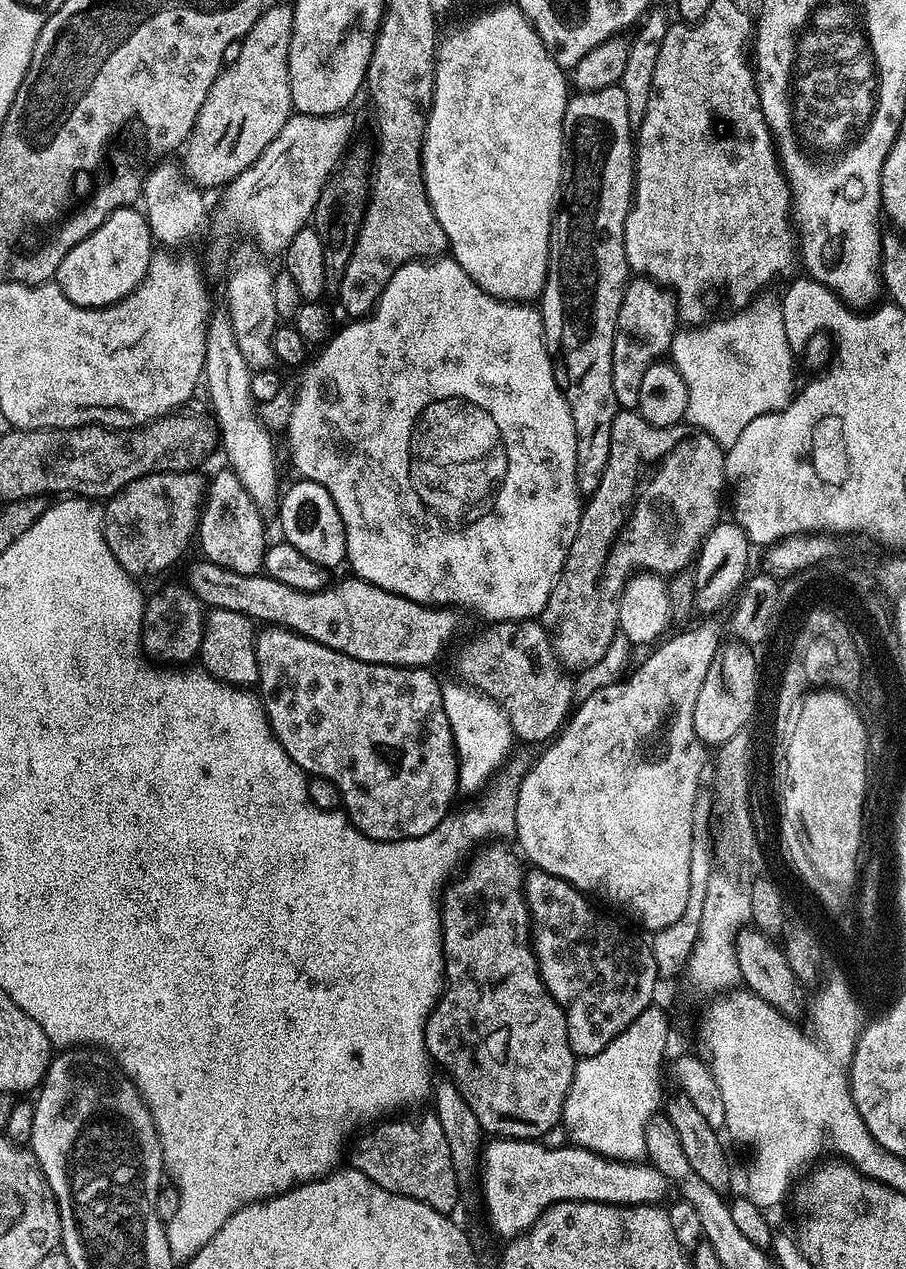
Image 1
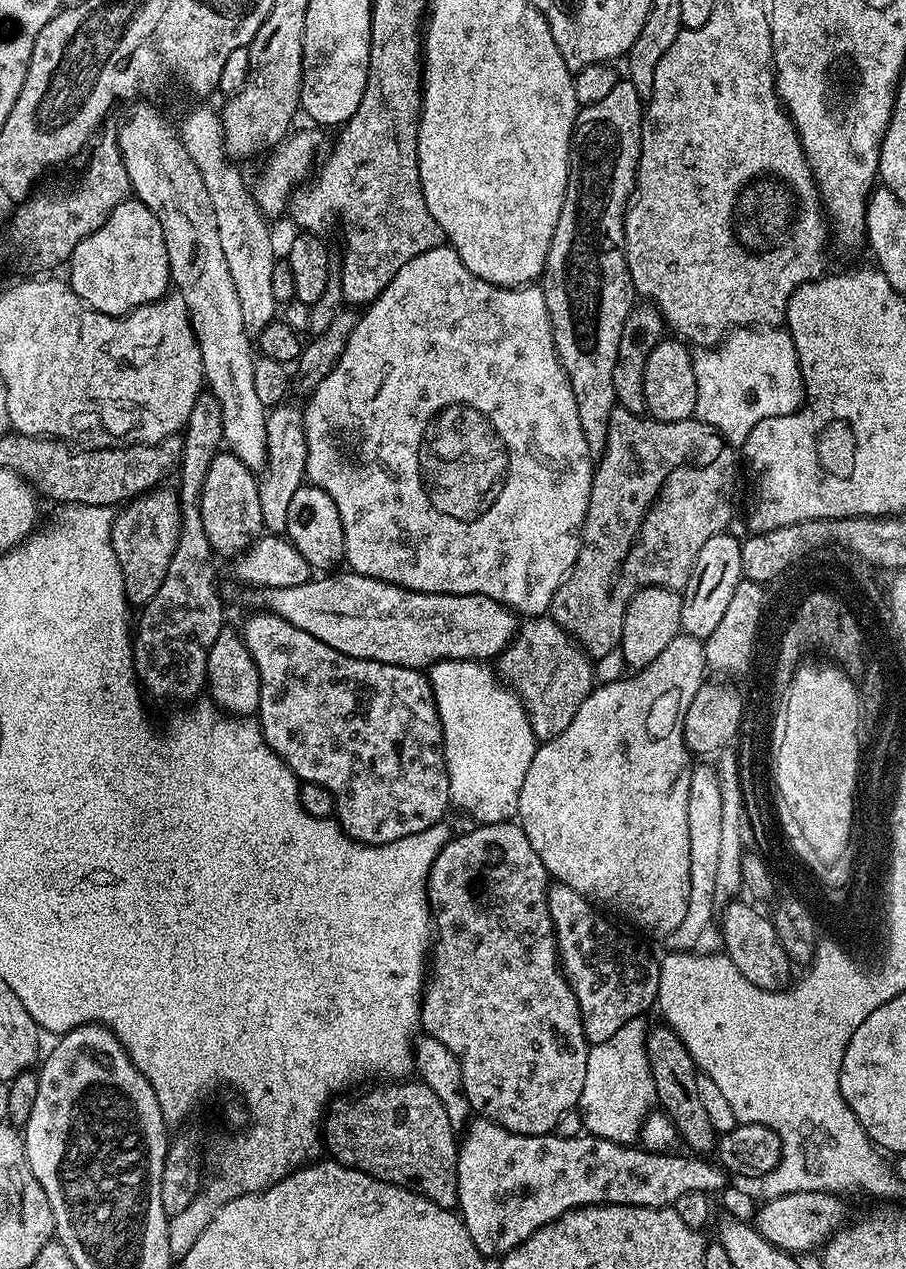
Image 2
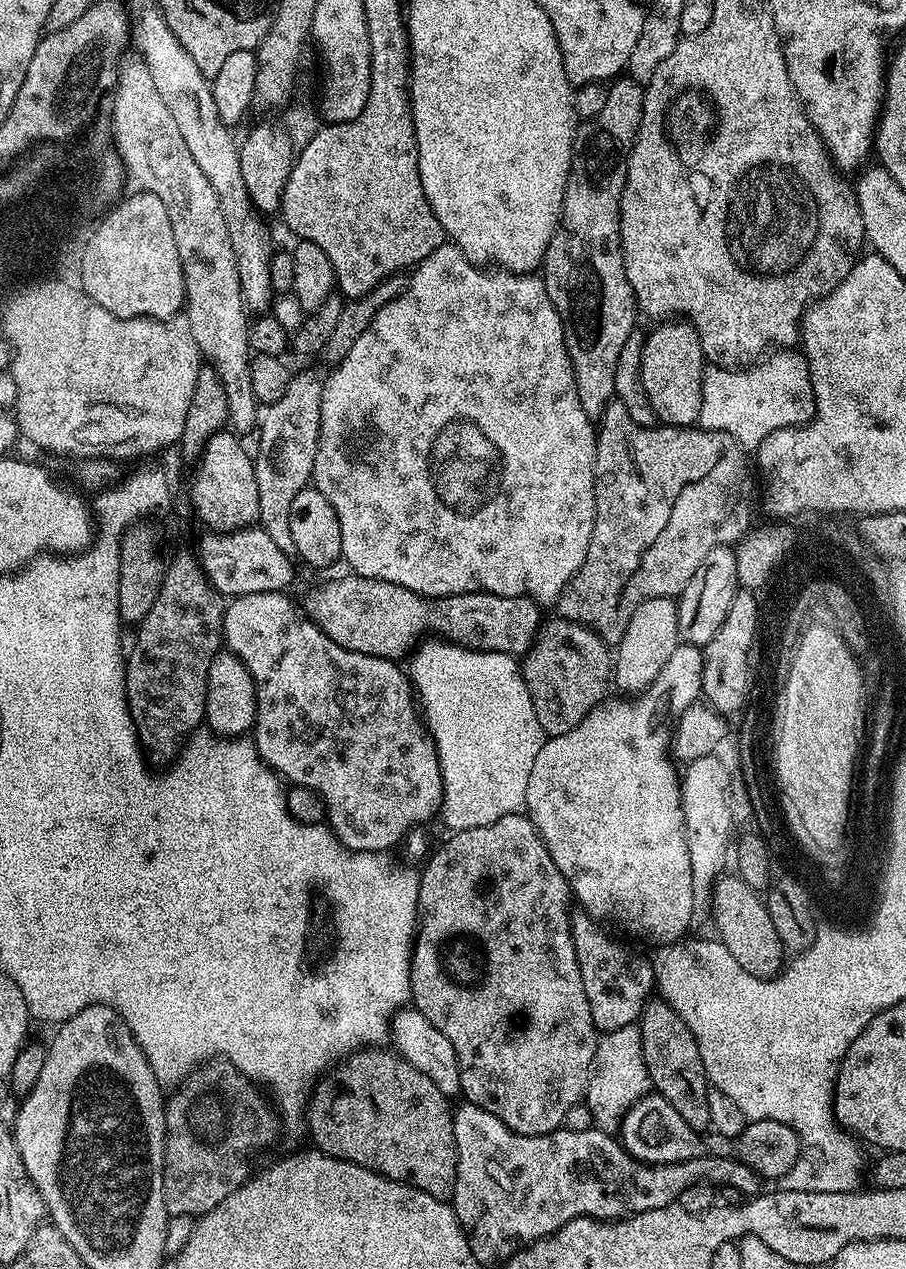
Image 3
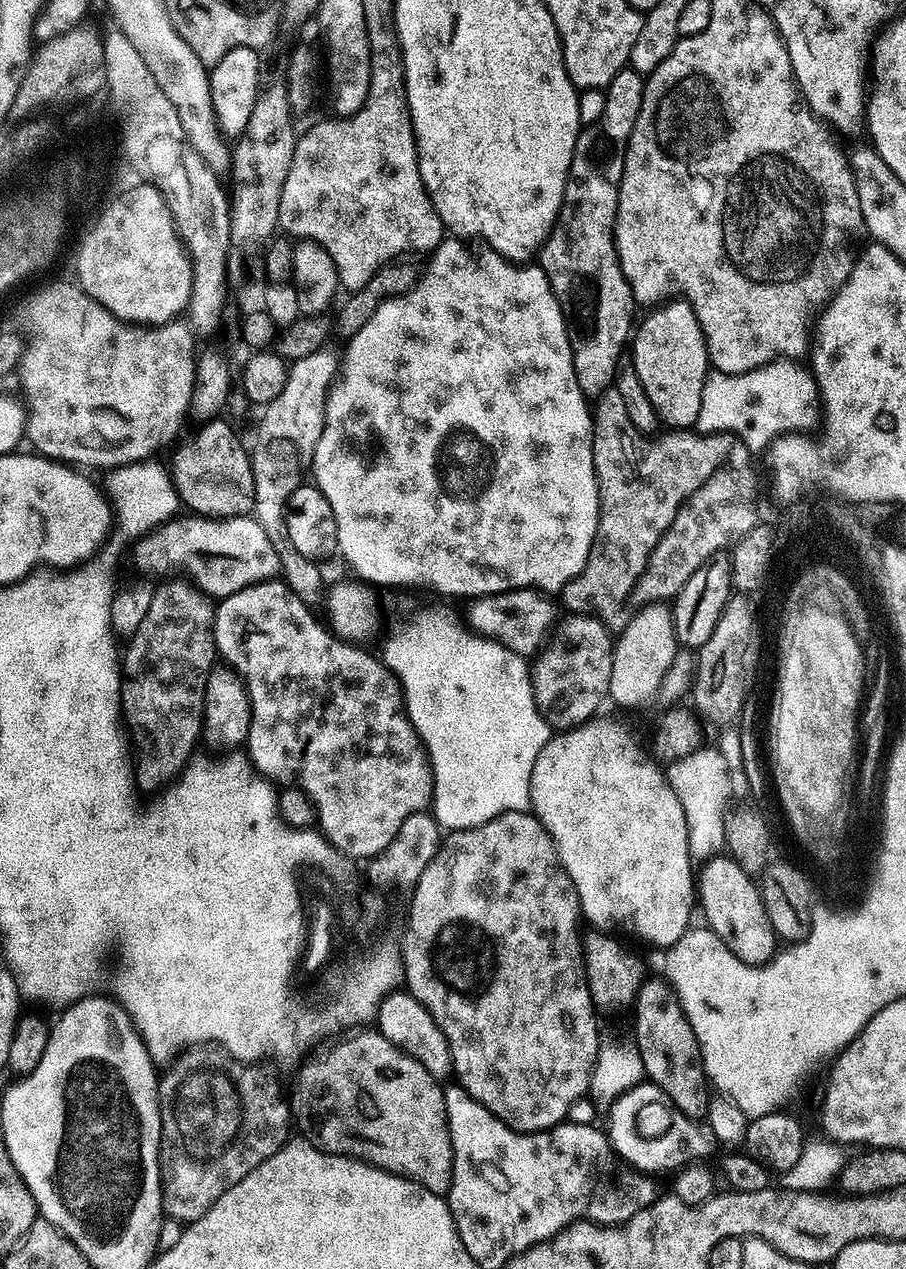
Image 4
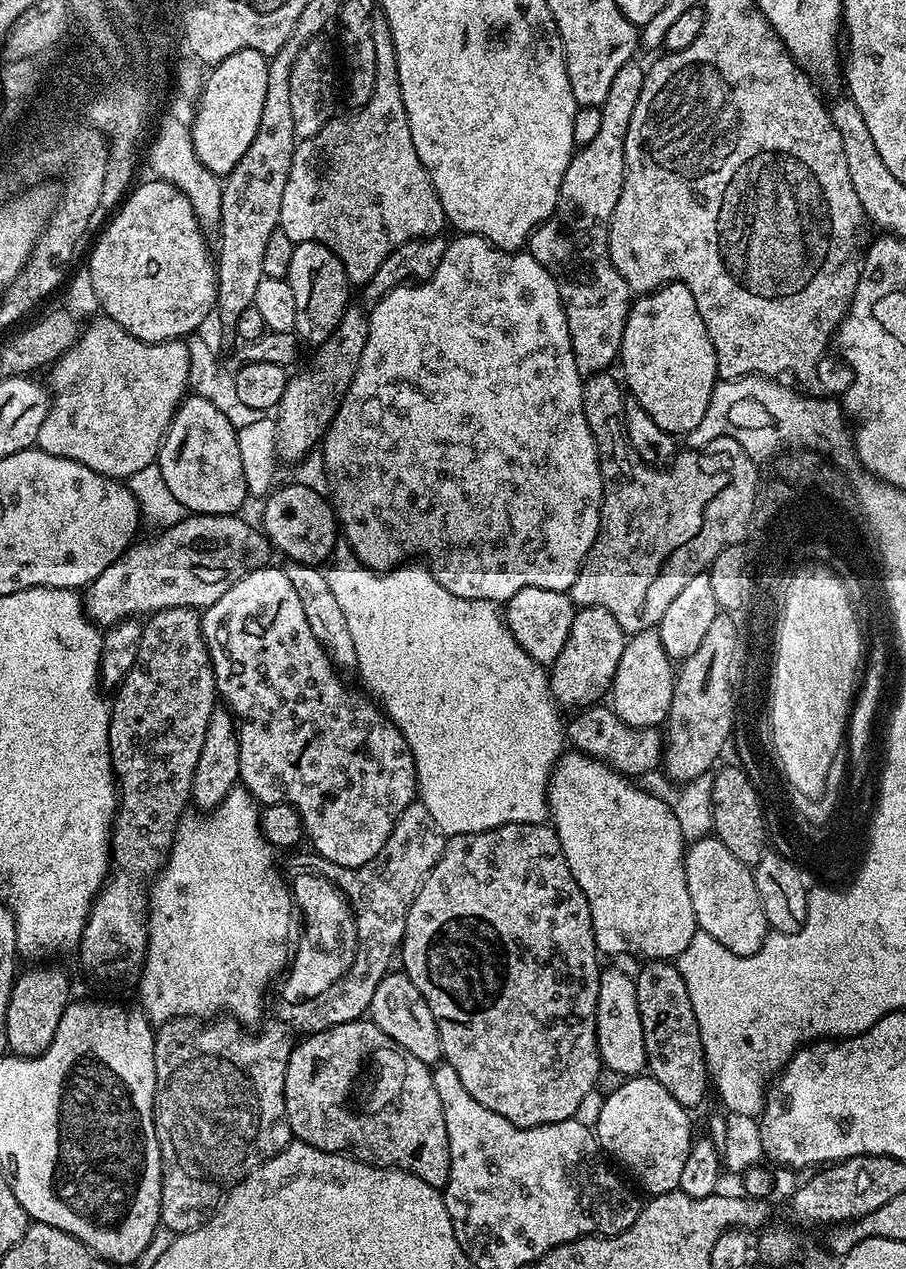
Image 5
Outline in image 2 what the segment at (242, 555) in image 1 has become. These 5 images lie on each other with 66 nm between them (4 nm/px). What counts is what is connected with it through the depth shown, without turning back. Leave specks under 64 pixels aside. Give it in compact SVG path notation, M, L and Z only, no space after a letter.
M221 450L210 462L200 495L200 517L202 526L206 526L206 538L210 538L213 553L219 555L221 552L231 557L239 553L248 545L255 544L265 531L257 473L246 467L233 452Z

